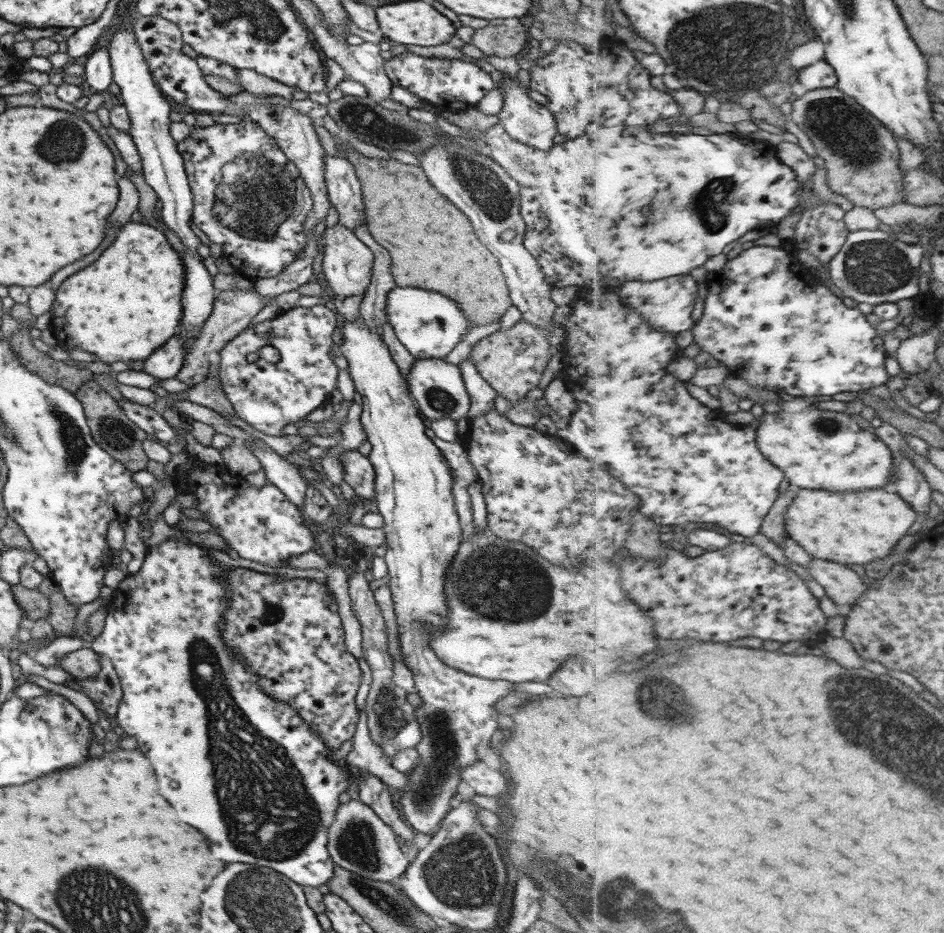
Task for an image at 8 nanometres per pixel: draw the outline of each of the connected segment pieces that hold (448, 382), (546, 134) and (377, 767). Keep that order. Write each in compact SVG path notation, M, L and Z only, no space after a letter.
M415 359L407 373L406 382L422 417L434 421L443 417L458 419L466 416L470 400L457 365L447 364L442 359Z
M505 73L500 76L500 85L497 89L502 96L502 107L496 116L509 138L537 150L549 150L554 144L552 140L556 133L556 124L547 106L534 102L527 96L527 87L521 87L517 79L512 80Z
M362 710L358 714L358 722L351 736L352 748L345 754L347 766L364 769L367 774L377 776L381 782L401 790L406 785L406 777L395 771L381 747L375 745L369 731L367 731L367 714Z

